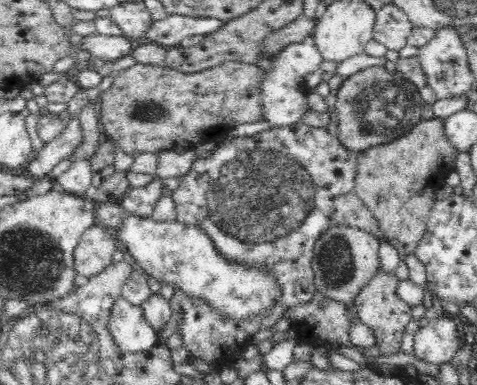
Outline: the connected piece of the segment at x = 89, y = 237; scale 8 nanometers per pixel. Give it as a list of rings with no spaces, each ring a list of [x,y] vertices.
[[[95,224],[81,237],[74,251],[75,271],[86,278],[99,275],[113,263],[113,253],[121,247],[114,233]]]

